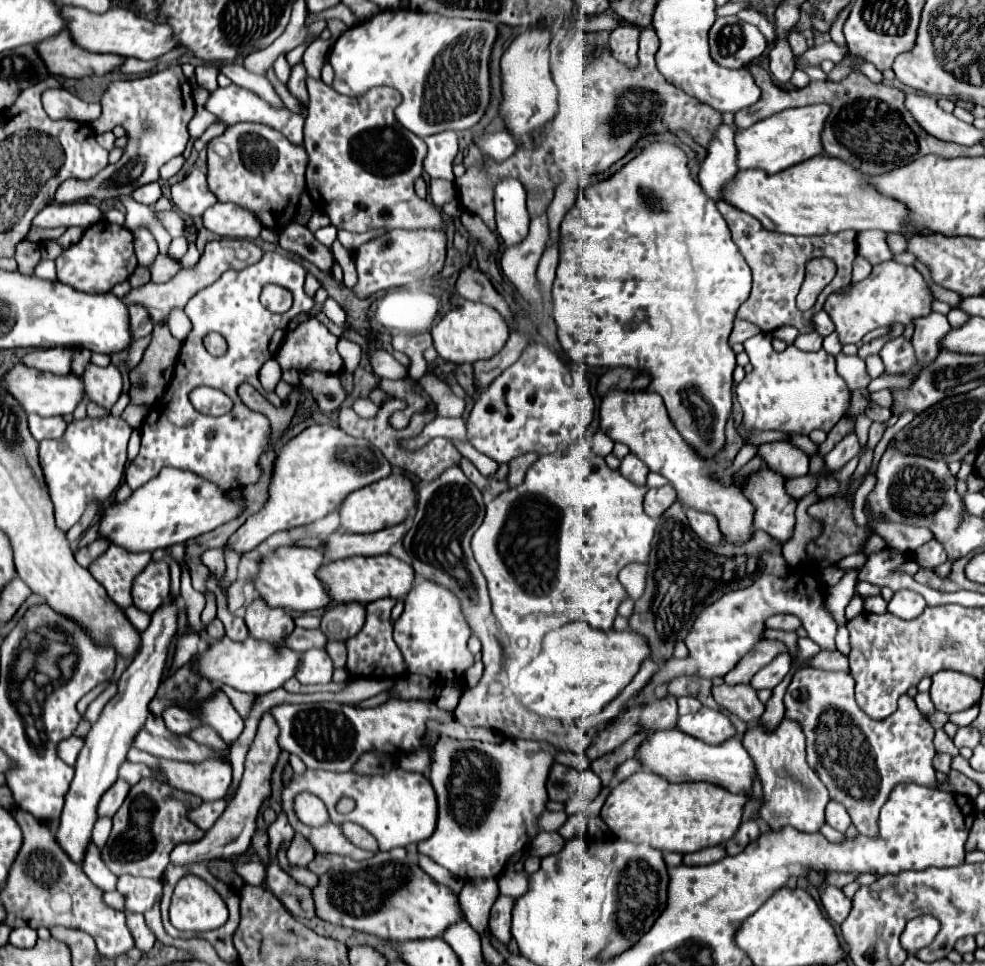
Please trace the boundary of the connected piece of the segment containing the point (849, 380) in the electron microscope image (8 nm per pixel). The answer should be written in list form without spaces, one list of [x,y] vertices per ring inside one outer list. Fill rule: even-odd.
[[[840,353],[835,357],[837,371],[846,381],[848,388],[853,391],[867,388],[871,378],[866,371],[865,361],[857,355]]]

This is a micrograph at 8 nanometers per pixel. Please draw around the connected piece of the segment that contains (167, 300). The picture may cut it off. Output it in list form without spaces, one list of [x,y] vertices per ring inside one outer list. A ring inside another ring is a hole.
[[[220,239],[220,241],[210,241],[206,245],[204,255],[200,257],[200,263],[196,267],[178,271],[178,275],[174,279],[170,279],[168,283],[162,283],[162,285],[146,283],[146,285],[142,285],[138,289],[132,289],[130,293],[126,293],[122,297],[122,301],[124,301],[124,305],[142,305],[148,311],[148,315],[150,315],[152,321],[164,321],[164,319],[168,319],[172,307],[184,309],[184,305],[188,303],[188,299],[192,295],[196,295],[200,289],[208,287],[210,283],[218,281],[224,271],[246,269],[248,265],[258,263],[262,259],[262,255],[264,255],[264,251],[258,249],[254,245],[254,241],[250,241],[250,239]]]

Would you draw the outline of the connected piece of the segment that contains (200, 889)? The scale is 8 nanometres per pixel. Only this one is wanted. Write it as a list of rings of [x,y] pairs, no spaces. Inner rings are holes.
[[[186,875],[178,881],[170,905],[170,923],[176,929],[210,931],[218,929],[226,919],[226,903],[204,879]]]

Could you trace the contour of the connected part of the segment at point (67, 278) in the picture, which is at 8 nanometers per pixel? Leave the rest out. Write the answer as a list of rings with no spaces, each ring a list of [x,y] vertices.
[[[98,221],[84,231],[78,243],[62,251],[62,255],[56,259],[56,267],[58,281],[84,293],[108,293],[116,283],[126,281],[136,269],[132,233],[126,227]]]

